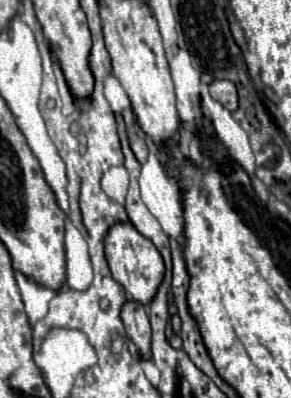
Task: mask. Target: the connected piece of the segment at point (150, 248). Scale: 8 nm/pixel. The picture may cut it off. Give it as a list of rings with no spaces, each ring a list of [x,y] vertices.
[[[126,222],[112,224],[104,238],[104,244],[106,244],[106,260],[110,266],[112,278],[120,286],[124,286],[128,298],[138,300],[142,304],[150,302],[164,276],[164,262],[156,246],[146,236],[142,236],[132,224],[126,224]]]

